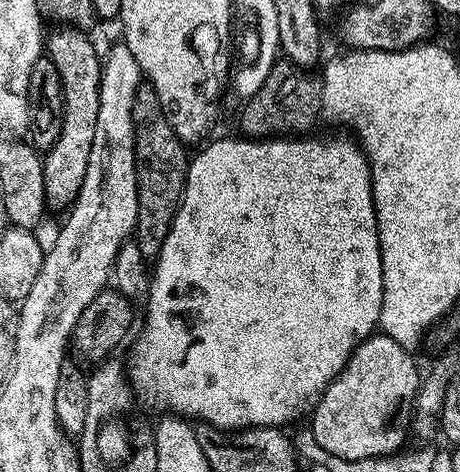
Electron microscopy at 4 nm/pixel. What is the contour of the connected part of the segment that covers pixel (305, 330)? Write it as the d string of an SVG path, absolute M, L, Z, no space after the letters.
M237 138L238 140L214 140L211 139L203 152L193 153L192 159L186 166L186 185L182 191L182 201L174 215L172 230L168 230L168 238L164 238L164 246L160 254L152 264L152 279L150 290L145 303L146 325L130 352L130 364L128 360L128 375L130 387L134 389L139 397L142 396L150 404L158 408L166 408L171 413L183 418L189 418L194 422L211 424L214 428L223 430L237 430L240 428L276 428L287 426L293 420L298 420L302 415L309 413L322 392L334 381L344 370L350 355L356 350L356 346L379 327L378 319L382 309L382 296L384 294L384 282L382 281L382 259L380 258L380 238L378 237L378 223L376 222L376 210L372 198L372 186L370 185L370 163L366 161L366 153L353 139L350 140L306 140L310 138Z

